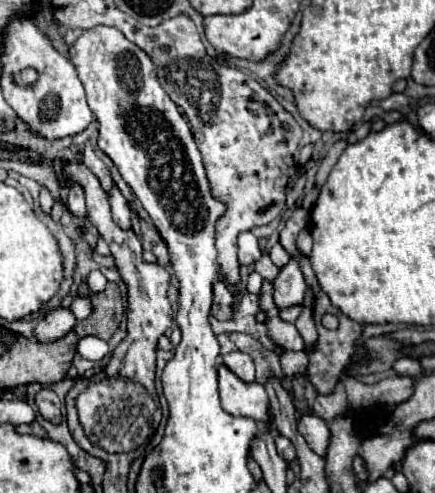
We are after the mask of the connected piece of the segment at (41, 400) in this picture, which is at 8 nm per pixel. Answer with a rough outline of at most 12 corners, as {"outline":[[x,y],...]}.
{"outline":[[50,388],[36,394],[44,420],[62,422],[62,402]]}

